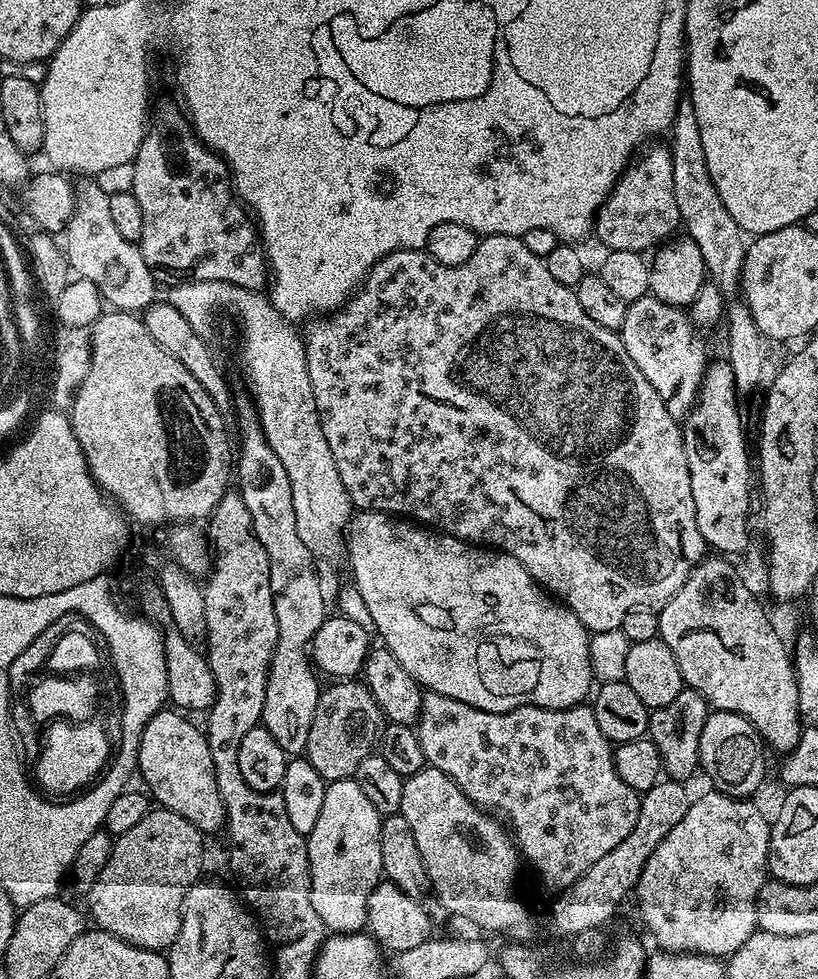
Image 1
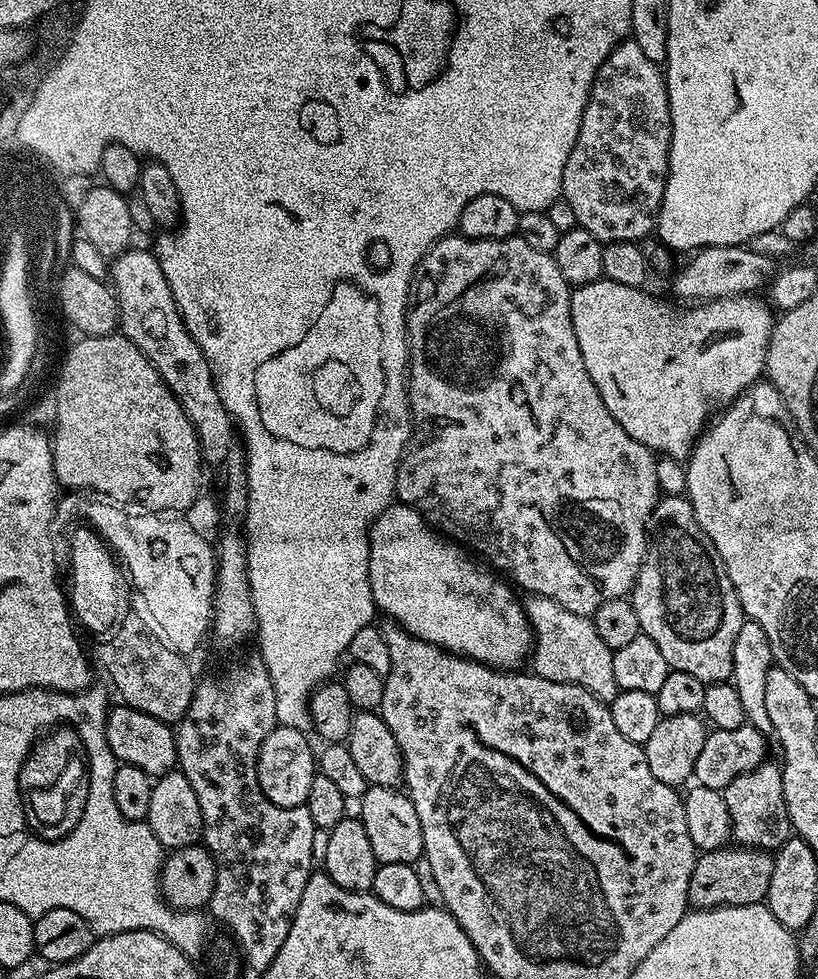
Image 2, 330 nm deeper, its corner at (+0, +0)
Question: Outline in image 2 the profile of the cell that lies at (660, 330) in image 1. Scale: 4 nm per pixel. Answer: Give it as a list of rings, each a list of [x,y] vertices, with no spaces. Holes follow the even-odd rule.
[[[601,278],[593,284],[572,288],[570,318],[574,322],[574,338],[578,338],[578,350],[582,350],[582,362],[586,362],[586,370],[594,386],[598,386],[598,394],[602,394],[606,410],[614,414],[618,426],[622,426],[630,438],[642,442],[653,453],[665,452],[683,461],[691,456],[713,413],[737,400],[761,379],[768,363],[774,315],[769,301],[758,297],[745,294],[705,300],[685,307],[688,309],[683,312],[675,308],[680,306],[667,304],[651,296],[648,290],[622,286],[613,280]]]

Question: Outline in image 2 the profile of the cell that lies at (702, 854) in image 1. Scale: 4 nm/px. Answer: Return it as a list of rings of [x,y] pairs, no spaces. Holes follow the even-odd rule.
[[[765,762],[758,765],[754,770],[734,778],[734,782],[727,784],[722,793],[732,819],[731,839],[737,845],[775,850],[781,848],[793,835],[782,790],[782,768],[779,763]]]

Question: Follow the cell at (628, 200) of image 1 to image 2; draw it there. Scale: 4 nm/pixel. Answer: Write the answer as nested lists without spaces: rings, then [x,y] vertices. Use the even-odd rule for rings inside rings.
[[[629,38],[623,40],[621,44],[616,47],[613,52],[606,58],[606,62],[602,62],[602,66],[596,72],[596,77],[592,83],[592,89],[588,95],[588,101],[586,102],[586,110],[582,114],[582,122],[580,123],[580,129],[578,130],[578,138],[574,142],[574,150],[570,150],[570,158],[566,158],[566,170],[562,170],[562,198],[566,202],[570,202],[571,208],[574,209],[574,218],[576,219],[579,227],[590,230],[590,234],[594,234],[594,238],[598,238],[600,243],[613,244],[614,242],[644,242],[644,239],[649,235],[650,237],[655,233],[656,220],[660,216],[660,207],[662,206],[662,198],[664,197],[664,191],[666,190],[666,182],[668,181],[668,155],[670,154],[670,142],[672,141],[672,123],[670,122],[670,102],[668,101],[668,82],[665,73],[662,71],[661,65],[654,63],[654,61],[646,58],[642,54],[642,49],[638,46],[638,42]]]

